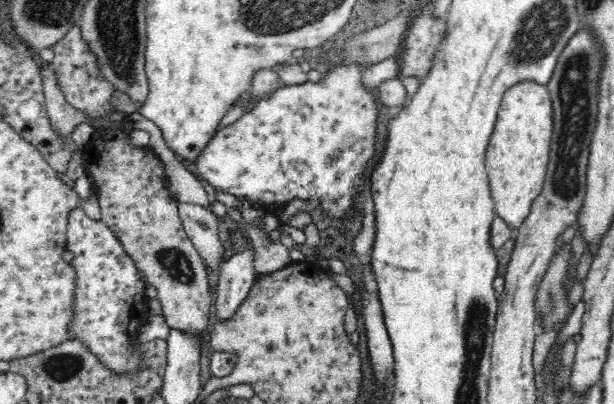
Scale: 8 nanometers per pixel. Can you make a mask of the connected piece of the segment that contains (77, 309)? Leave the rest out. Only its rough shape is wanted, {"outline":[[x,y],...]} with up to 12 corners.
{"outline":[[71,211],[69,334],[105,368],[144,368],[148,279],[104,219]]}

